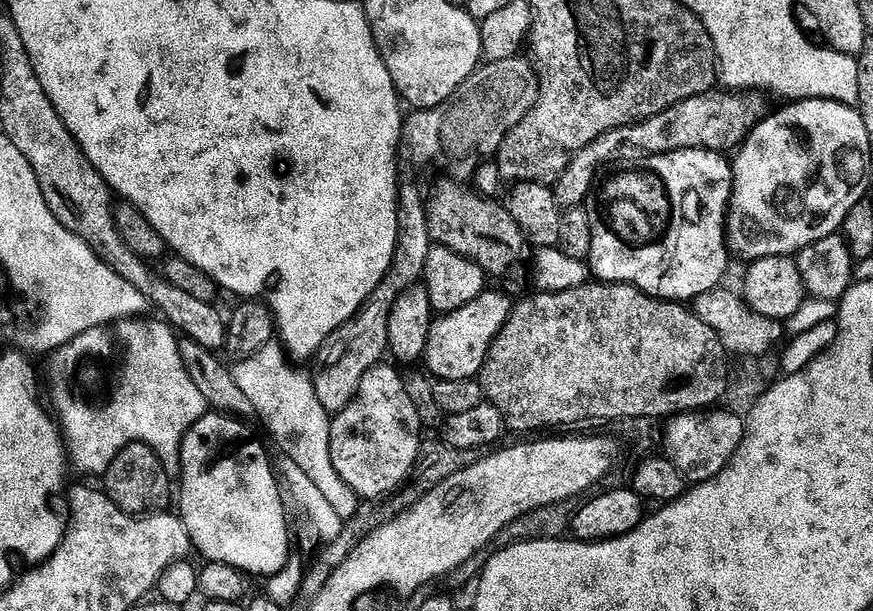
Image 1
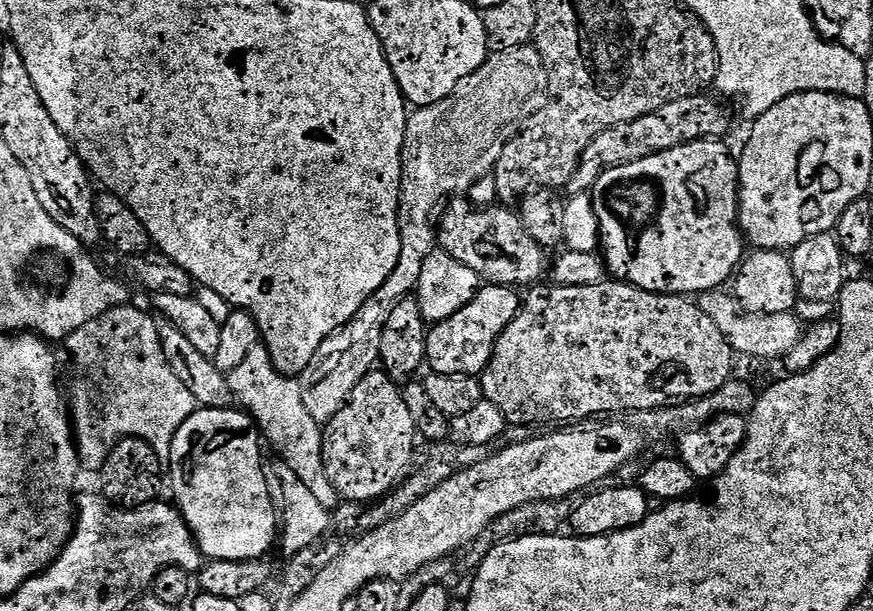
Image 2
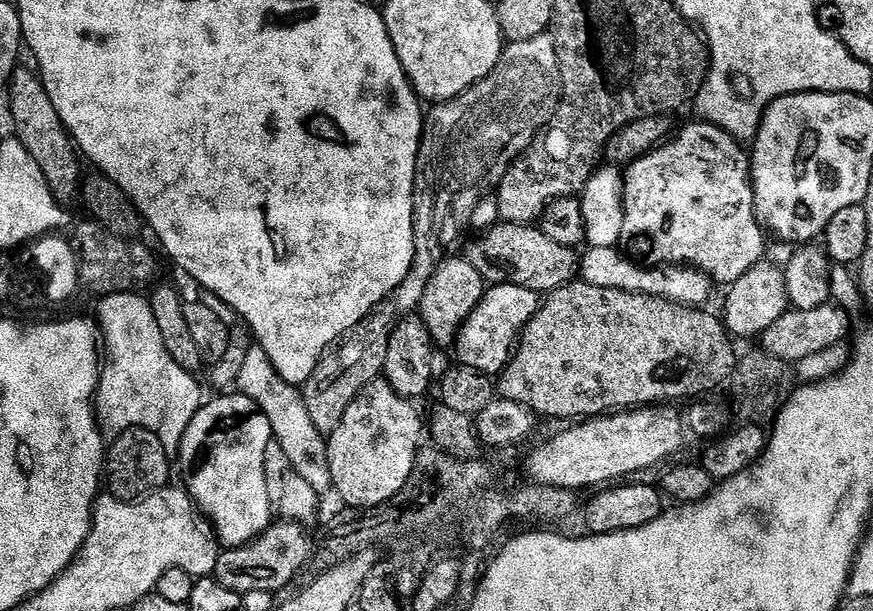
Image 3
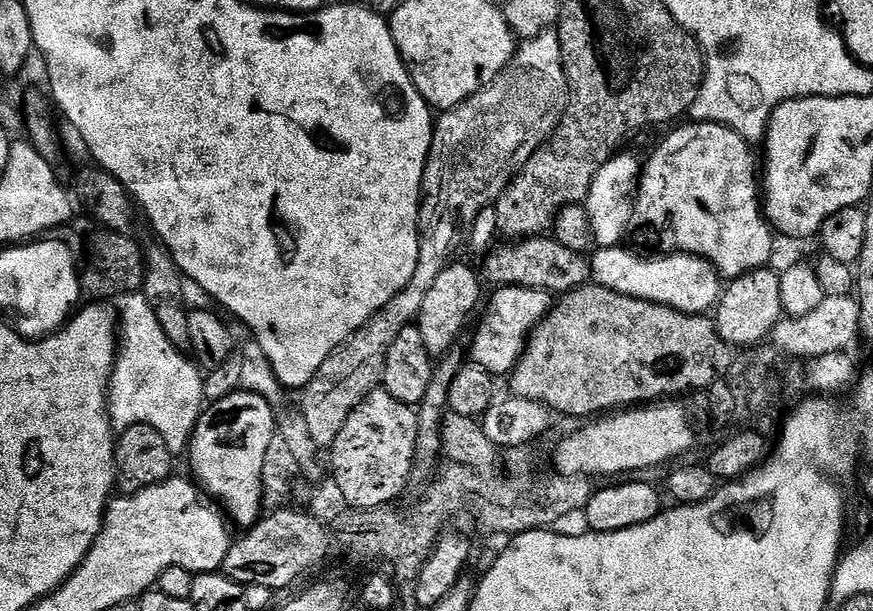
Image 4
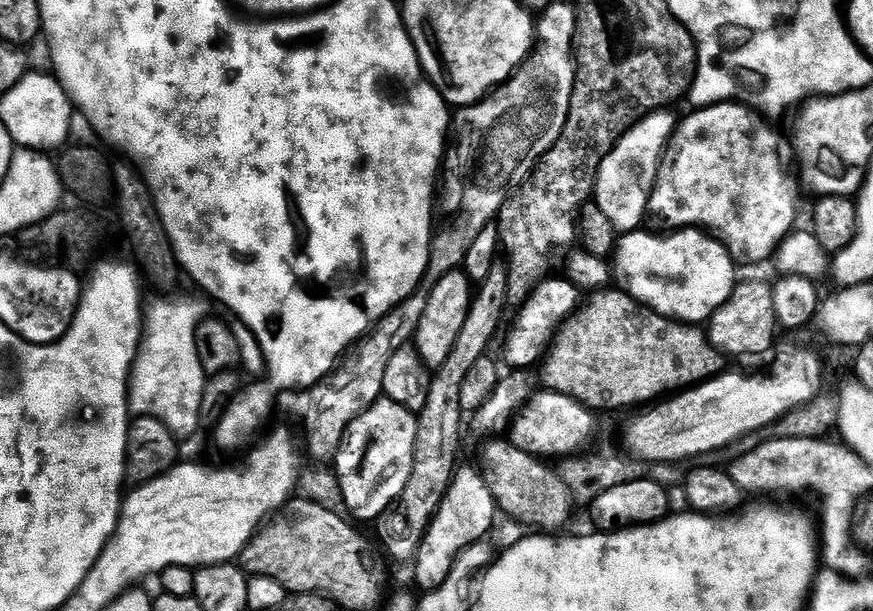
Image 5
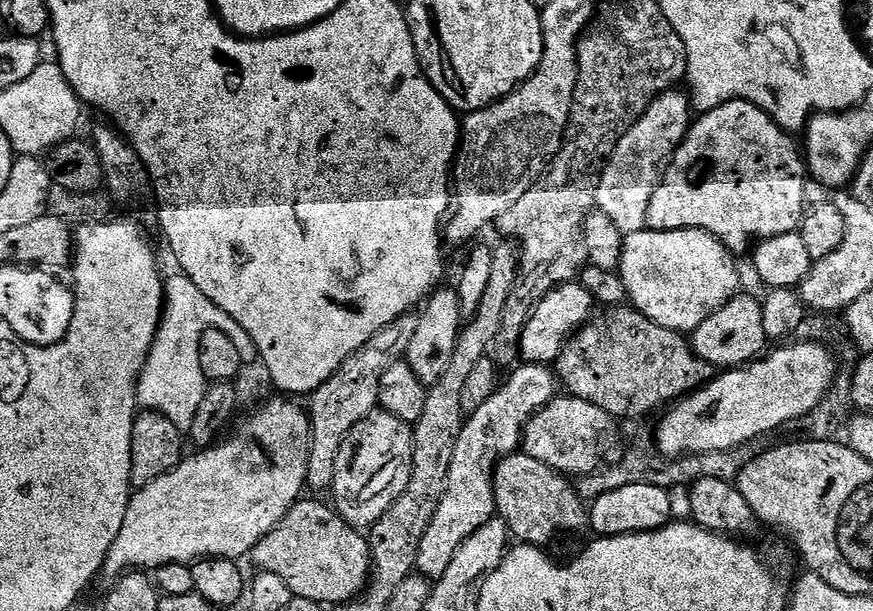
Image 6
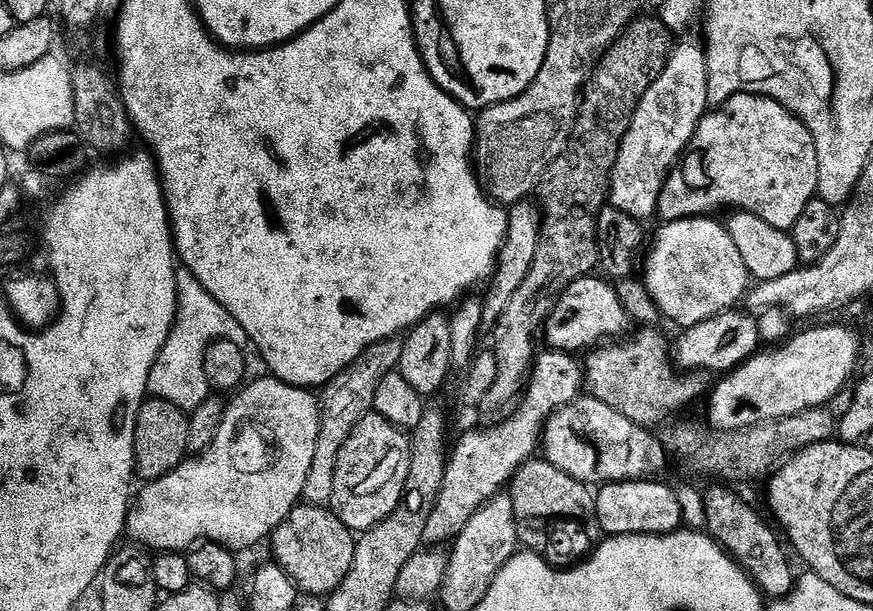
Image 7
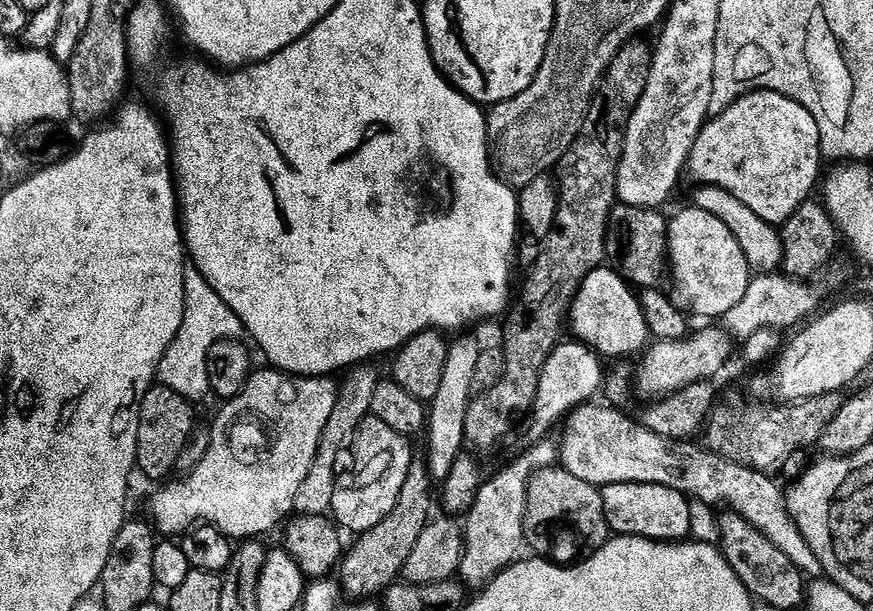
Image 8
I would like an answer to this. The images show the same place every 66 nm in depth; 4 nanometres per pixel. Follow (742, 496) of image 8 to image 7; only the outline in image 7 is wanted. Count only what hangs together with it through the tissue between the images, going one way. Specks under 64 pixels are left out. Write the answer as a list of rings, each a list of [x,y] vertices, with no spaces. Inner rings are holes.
[[[591,394],[565,408],[559,408],[547,424],[542,437],[542,456],[558,470],[570,474],[589,486],[617,484],[623,480],[646,480],[659,477],[668,462],[660,440],[649,429],[630,422],[626,414],[618,414],[614,406],[595,400]]]

